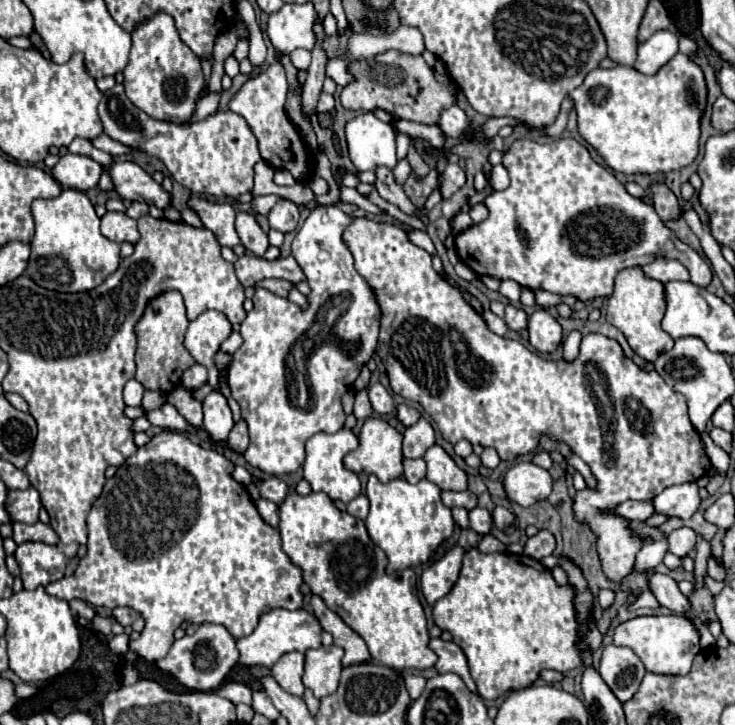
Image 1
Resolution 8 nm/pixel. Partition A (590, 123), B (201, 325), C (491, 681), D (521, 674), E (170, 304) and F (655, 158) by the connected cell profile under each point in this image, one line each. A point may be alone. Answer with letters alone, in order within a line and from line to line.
A F
B
C D
E

